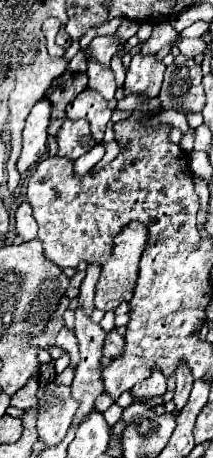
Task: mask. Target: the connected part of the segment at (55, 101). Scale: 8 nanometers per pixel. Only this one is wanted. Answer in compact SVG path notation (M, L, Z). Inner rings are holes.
M62 73L46 91L46 99L52 105L52 119L66 117L66 105L76 99L76 95L88 85L88 75L86 73Z

